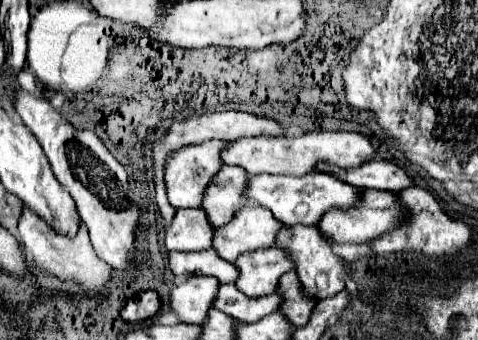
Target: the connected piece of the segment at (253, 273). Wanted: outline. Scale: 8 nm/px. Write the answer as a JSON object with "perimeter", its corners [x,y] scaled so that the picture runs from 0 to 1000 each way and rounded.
{"perimeter":[[[573,726],[506,744],[490,768],[490,779],[498,791],[498,821],[490,826],[490,838],[515,874],[548,874],[573,862],[582,815],[611,791],[607,762]]]}

